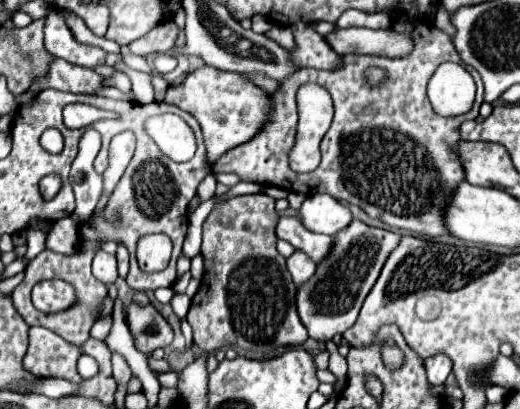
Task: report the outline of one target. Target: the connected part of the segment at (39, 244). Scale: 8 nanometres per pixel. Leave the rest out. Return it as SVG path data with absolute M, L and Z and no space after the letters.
M29 228L27 230L27 252L25 252L25 264L29 264L39 252L43 252L45 248L45 238L47 234L43 234L41 230L35 230L35 228Z

